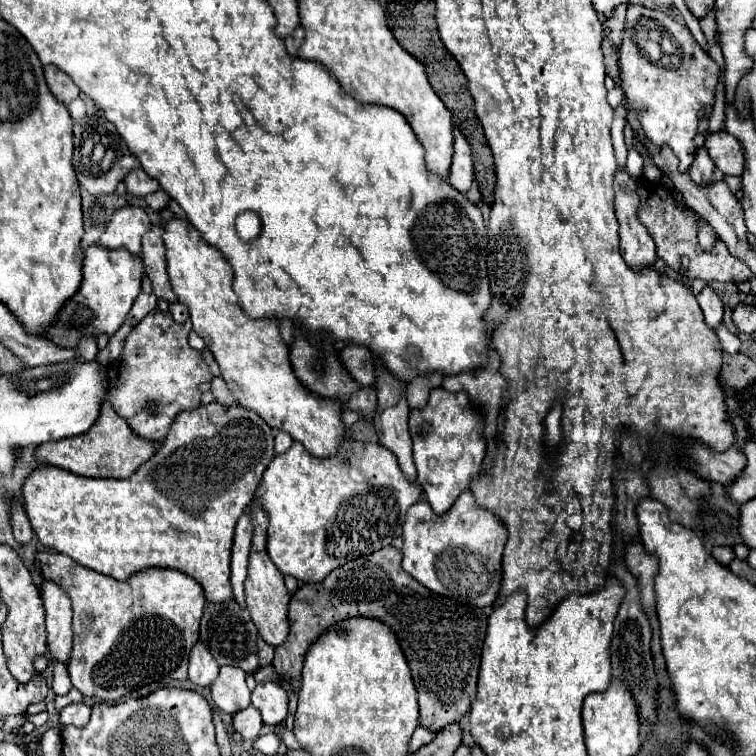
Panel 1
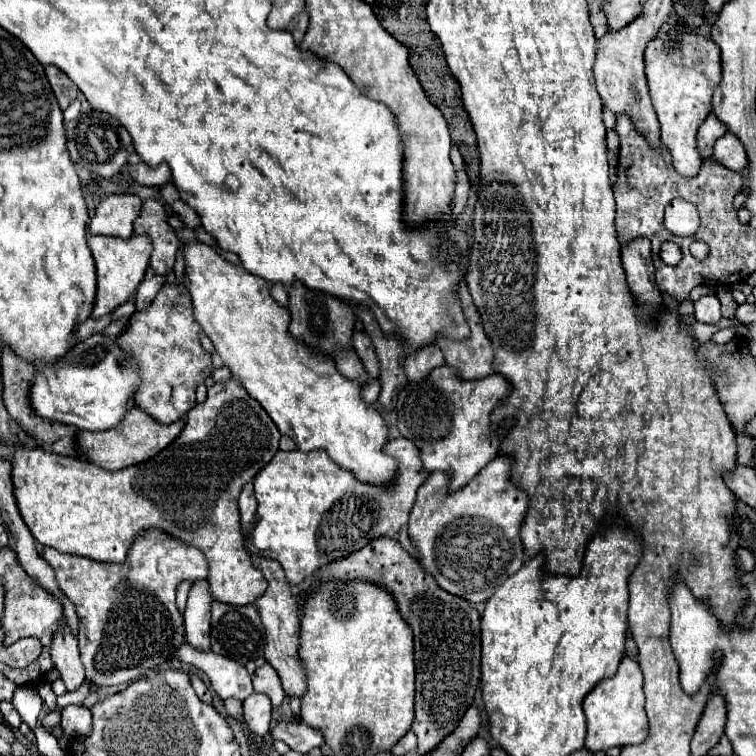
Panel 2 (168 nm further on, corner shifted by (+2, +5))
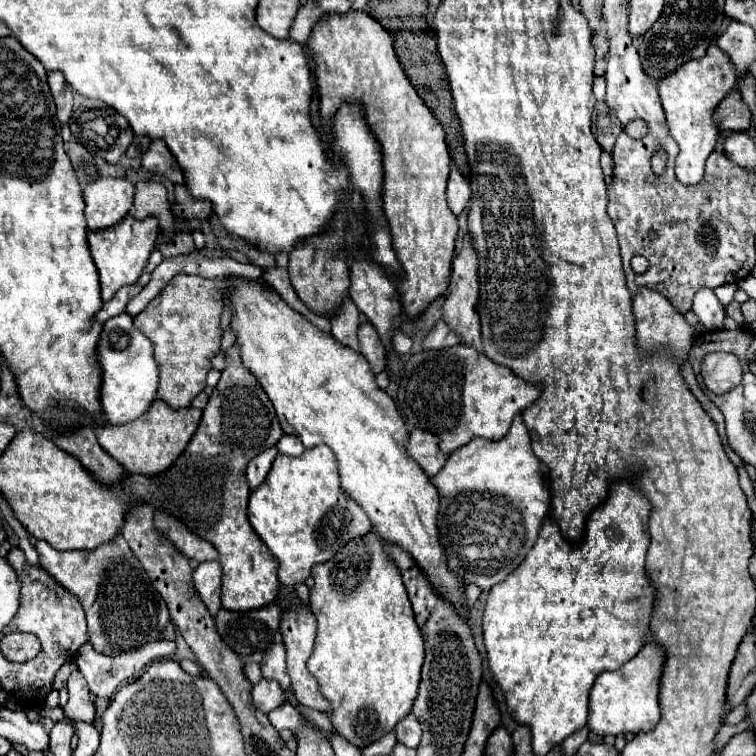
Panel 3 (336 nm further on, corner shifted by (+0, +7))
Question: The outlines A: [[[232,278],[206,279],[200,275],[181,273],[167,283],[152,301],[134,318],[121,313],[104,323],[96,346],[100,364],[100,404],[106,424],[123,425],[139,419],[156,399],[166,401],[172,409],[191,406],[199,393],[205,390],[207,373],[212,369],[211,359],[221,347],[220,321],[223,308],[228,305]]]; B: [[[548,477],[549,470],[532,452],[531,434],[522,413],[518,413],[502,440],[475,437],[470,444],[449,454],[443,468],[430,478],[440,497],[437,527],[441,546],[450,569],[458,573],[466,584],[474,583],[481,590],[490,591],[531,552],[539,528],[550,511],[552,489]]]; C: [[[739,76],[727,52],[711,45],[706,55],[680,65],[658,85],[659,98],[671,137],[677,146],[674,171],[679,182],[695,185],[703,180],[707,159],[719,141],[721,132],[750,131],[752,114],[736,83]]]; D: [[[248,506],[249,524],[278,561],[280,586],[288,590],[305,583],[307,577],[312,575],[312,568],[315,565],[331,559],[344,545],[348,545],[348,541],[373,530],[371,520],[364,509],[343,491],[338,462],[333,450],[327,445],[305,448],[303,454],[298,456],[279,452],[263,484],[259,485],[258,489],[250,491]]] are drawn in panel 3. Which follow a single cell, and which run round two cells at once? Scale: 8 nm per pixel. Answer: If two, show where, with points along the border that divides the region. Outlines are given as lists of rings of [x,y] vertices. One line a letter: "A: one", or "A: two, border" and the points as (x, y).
A: two, border (133, 318), (133, 323), (152, 343), (154, 359), (159, 370), (156, 393), (158, 397)
B: one
C: two, border (735, 90), (731, 90), (713, 110), (714, 121), (720, 132)
D: one

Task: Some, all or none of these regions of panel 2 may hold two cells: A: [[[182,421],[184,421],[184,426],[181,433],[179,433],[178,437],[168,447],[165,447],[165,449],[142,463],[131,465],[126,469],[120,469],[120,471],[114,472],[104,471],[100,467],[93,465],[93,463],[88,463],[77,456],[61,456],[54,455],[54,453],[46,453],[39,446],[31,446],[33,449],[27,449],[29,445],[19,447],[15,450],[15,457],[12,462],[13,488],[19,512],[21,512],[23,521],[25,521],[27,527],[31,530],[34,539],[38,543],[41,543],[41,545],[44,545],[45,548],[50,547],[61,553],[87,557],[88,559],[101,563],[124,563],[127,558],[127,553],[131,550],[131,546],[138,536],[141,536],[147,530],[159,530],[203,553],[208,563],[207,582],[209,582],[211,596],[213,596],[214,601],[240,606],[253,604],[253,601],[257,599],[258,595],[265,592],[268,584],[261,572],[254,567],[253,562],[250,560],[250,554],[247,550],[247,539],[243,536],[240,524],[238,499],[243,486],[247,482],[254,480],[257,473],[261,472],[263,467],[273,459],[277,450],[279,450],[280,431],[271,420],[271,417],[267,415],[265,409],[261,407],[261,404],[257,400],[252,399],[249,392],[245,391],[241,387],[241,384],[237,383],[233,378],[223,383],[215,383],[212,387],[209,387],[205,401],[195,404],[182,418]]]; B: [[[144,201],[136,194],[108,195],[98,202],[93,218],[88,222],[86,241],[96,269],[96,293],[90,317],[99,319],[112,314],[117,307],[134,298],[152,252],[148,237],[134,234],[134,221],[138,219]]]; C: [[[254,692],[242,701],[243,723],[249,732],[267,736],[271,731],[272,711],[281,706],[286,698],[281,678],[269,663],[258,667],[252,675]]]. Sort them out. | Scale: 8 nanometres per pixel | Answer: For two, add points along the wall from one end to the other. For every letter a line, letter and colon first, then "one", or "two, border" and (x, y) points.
A: one
B: two, border (89, 233), (118, 236), (120, 238), (127, 238), (134, 234)
C: two, border (254, 692), (264, 694), (270, 701), (272, 710)

